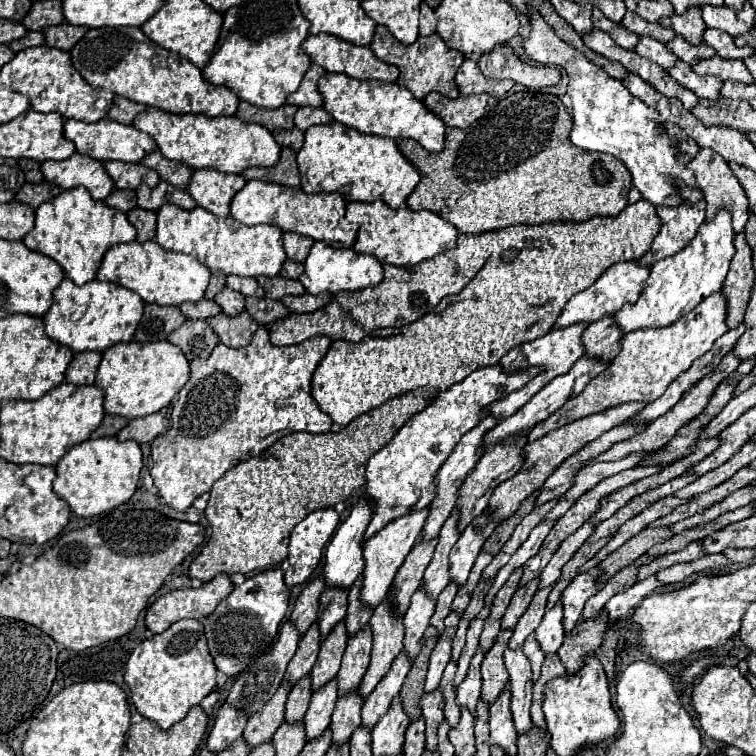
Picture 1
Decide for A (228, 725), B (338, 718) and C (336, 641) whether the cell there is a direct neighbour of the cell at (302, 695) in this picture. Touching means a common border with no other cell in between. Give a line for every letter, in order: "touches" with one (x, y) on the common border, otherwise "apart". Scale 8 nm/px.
A: apart
B: apart
C: touches (310, 683)

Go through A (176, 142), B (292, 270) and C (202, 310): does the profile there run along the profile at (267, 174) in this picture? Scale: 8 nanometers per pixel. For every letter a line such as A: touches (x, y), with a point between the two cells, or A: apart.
A: touches (264, 166)
B: apart
C: apart

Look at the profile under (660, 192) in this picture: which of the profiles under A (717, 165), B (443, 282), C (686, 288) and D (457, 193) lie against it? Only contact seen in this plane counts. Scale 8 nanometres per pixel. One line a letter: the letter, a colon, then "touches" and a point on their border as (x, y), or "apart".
A: touches (692, 170)
B: touches (650, 202)
C: apart
D: touches (597, 151)

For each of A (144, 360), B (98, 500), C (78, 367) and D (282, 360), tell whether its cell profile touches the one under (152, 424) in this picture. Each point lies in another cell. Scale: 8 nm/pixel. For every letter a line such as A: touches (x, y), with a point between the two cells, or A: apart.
A: touches (145, 415)
B: touches (127, 440)
C: apart
D: touches (164, 432)

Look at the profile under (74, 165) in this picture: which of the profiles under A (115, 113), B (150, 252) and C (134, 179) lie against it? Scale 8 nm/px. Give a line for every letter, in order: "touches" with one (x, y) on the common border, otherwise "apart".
A: apart
B: apart
C: touches (108, 174)

